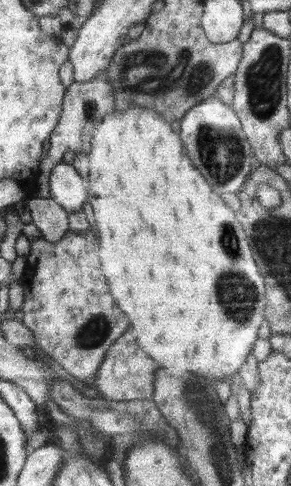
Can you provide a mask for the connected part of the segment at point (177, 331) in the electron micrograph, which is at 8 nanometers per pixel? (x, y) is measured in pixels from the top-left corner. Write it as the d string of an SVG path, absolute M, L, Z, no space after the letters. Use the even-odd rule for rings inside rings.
M135 106L127 111L119 108L106 116L99 124L94 138L91 140L92 152L89 154L90 174L86 180L87 189L90 193L89 203L93 206L98 223L100 240L100 258L104 260L104 274L108 276L108 282L112 284L112 294L116 296L116 302L124 312L128 312L128 318L132 320L132 332L139 347L146 350L156 362L162 364L170 375L180 378L188 372L194 372L198 376L204 376L208 383L216 380L228 381L230 383L234 374L242 368L246 358L254 351L256 340L259 339L260 326L266 319L268 310L267 285L265 278L260 273L259 265L256 263L251 244L247 240L247 232L243 224L240 224L236 210L231 207L217 192L214 192L210 183L202 176L202 172L192 164L188 158L186 146L180 140L180 136L172 130L172 126L162 118L162 115L153 108L142 108Z

